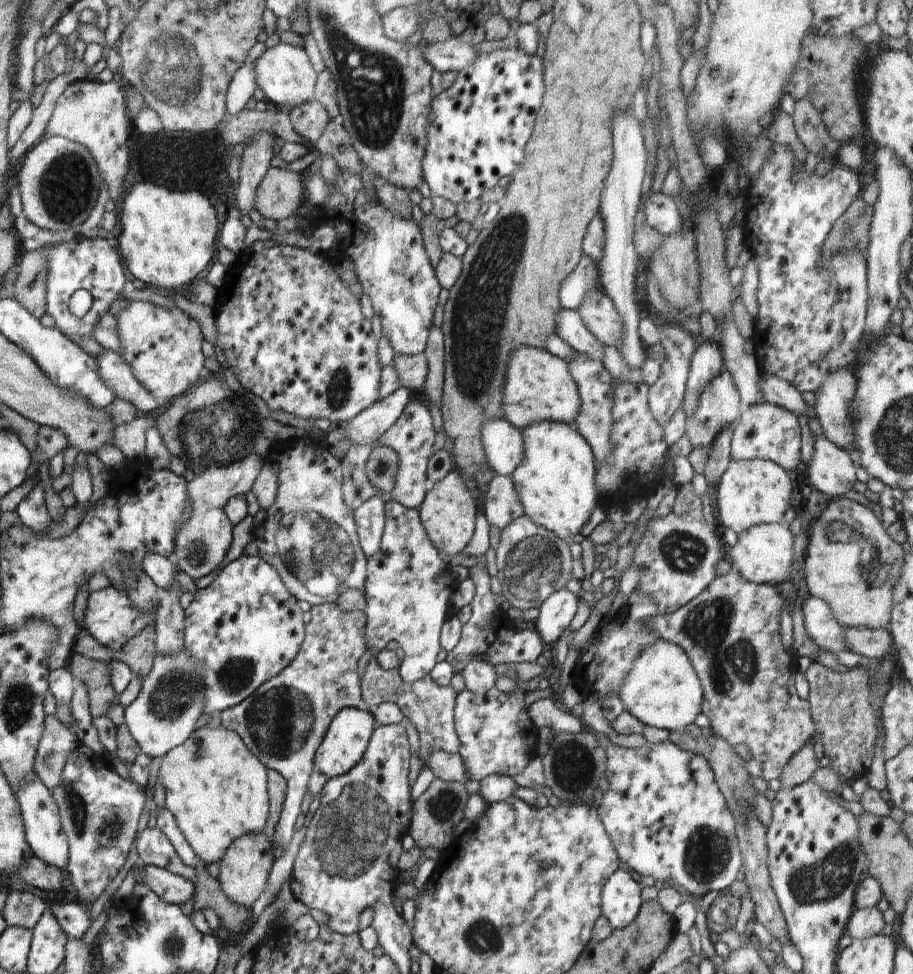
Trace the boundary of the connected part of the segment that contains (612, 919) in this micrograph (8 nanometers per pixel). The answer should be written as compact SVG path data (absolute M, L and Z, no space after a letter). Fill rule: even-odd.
M618 867L603 886L601 914L614 929L623 929L636 918L642 904L639 883L632 879L628 870Z

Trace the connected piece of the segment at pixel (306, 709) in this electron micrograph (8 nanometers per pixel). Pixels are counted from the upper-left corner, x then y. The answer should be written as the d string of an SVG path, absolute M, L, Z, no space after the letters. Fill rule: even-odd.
M335 602L311 606L312 618L305 625L305 637L298 654L280 674L261 684L248 698L240 704L219 713L221 726L238 733L248 750L268 769L279 772L287 782L287 793L275 826L273 836L273 865L270 884L280 886L291 878L292 858L288 857L288 846L296 832L294 824L298 818L303 798L308 791L310 775L313 773L314 757L330 723L344 707L357 707L361 700L361 676L358 675L358 660L366 652L365 611L343 611Z

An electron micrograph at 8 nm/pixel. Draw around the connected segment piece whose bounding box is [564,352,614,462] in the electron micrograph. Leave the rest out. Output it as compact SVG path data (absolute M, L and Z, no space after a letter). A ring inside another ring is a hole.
M577 352L573 360L564 360L569 366L569 373L578 385L581 400L578 419L572 422L572 426L586 439L586 442L588 442L593 450L596 462L603 461L611 453L609 432L612 422L611 410L613 405L614 379L600 361L591 359L582 353Z

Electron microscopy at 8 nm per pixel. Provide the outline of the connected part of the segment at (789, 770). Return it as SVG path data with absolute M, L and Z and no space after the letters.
M804 745L787 762L779 778L781 789L789 789L808 781L813 772L818 769L818 762L814 757L813 746Z

